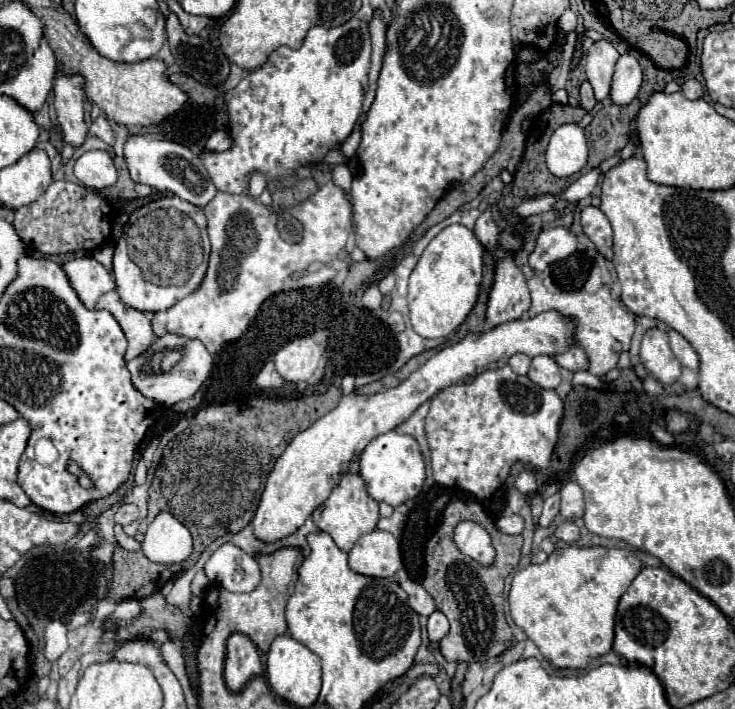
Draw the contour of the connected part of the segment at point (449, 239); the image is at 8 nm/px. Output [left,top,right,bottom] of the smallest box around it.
[409,225,483,339]

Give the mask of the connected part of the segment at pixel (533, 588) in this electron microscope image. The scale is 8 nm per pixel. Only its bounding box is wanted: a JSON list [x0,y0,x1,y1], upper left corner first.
[509,547,643,669]

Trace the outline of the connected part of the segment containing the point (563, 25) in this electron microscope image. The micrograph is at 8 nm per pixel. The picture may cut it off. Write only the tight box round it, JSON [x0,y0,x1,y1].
[559,9,577,33]

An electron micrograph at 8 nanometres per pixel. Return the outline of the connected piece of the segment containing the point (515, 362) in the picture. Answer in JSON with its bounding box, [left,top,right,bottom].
[509,353,531,375]

